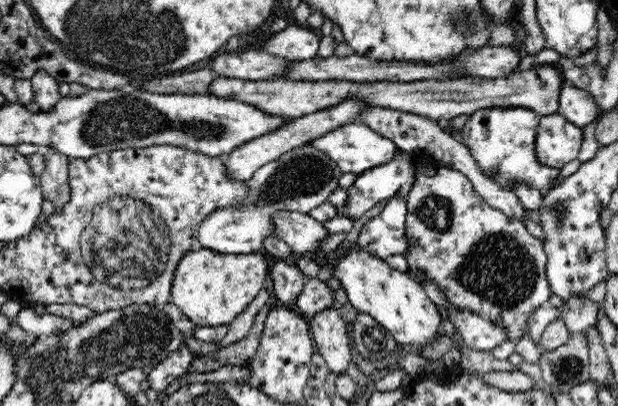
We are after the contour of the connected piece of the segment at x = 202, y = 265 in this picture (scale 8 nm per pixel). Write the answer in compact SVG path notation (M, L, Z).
M196 246L188 251L178 265L172 283L171 302L180 308L189 321L198 326L229 325L246 309L246 306L264 289L266 277L271 271L266 257L260 253L252 254L222 254L218 251Z

